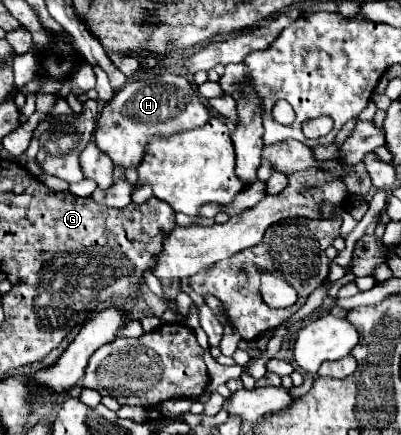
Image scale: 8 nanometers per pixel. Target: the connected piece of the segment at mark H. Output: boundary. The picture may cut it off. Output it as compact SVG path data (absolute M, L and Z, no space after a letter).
M174 73L152 75L148 79L132 79L126 87L116 91L112 101L108 101L98 117L98 127L94 131L94 143L98 149L112 159L116 167L136 169L148 151L150 141L156 133L170 137L172 133L198 129L210 119L210 111L198 97L196 87L184 77Z

